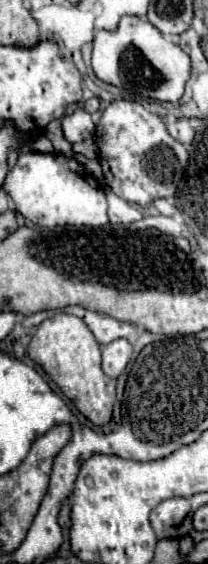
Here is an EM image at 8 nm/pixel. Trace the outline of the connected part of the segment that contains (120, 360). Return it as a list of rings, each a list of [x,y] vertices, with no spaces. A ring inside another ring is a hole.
[[[114,340],[112,344],[102,348],[102,370],[110,376],[110,378],[118,378],[132,356],[132,344],[128,344],[128,340]]]

